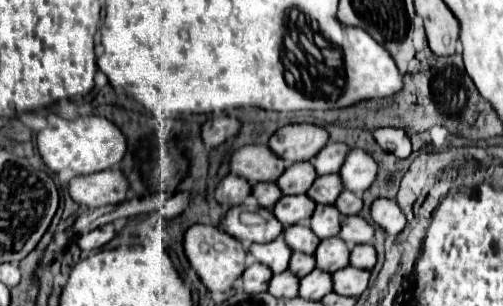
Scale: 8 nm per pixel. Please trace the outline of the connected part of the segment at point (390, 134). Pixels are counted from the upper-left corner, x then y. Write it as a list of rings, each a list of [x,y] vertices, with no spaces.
[[[378,129],[374,131],[374,137],[384,151],[394,153],[398,159],[408,159],[412,153],[410,139],[402,129]]]

